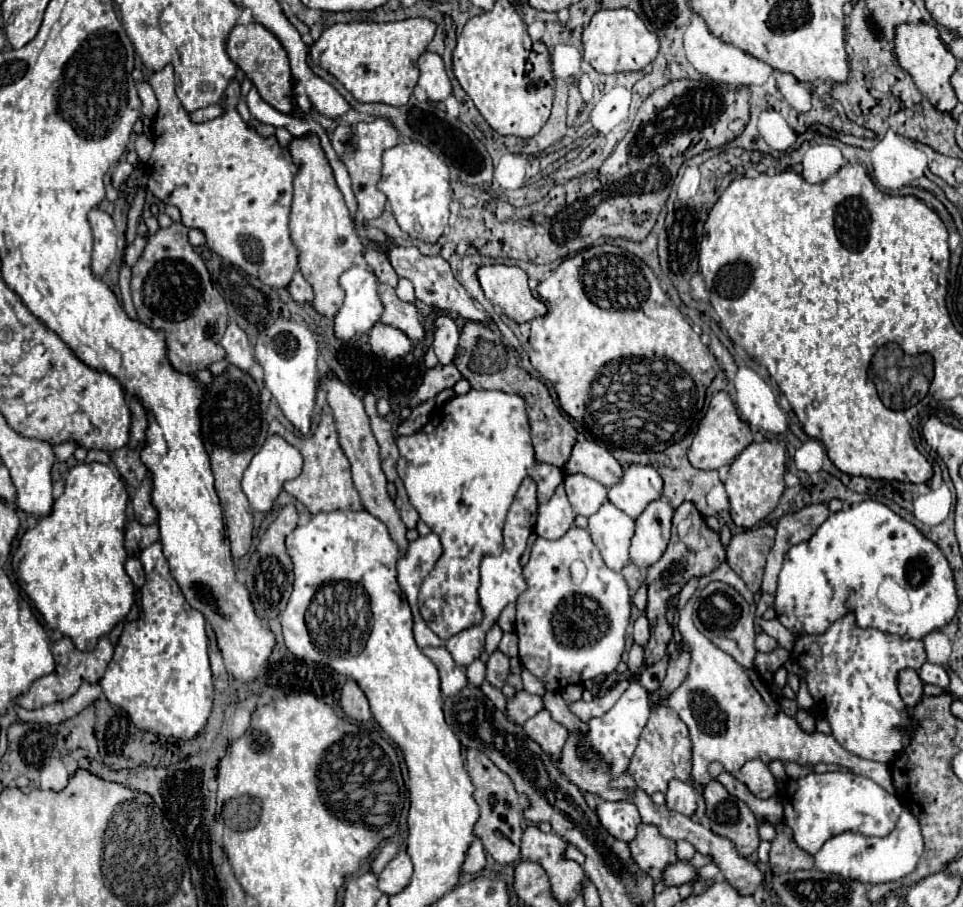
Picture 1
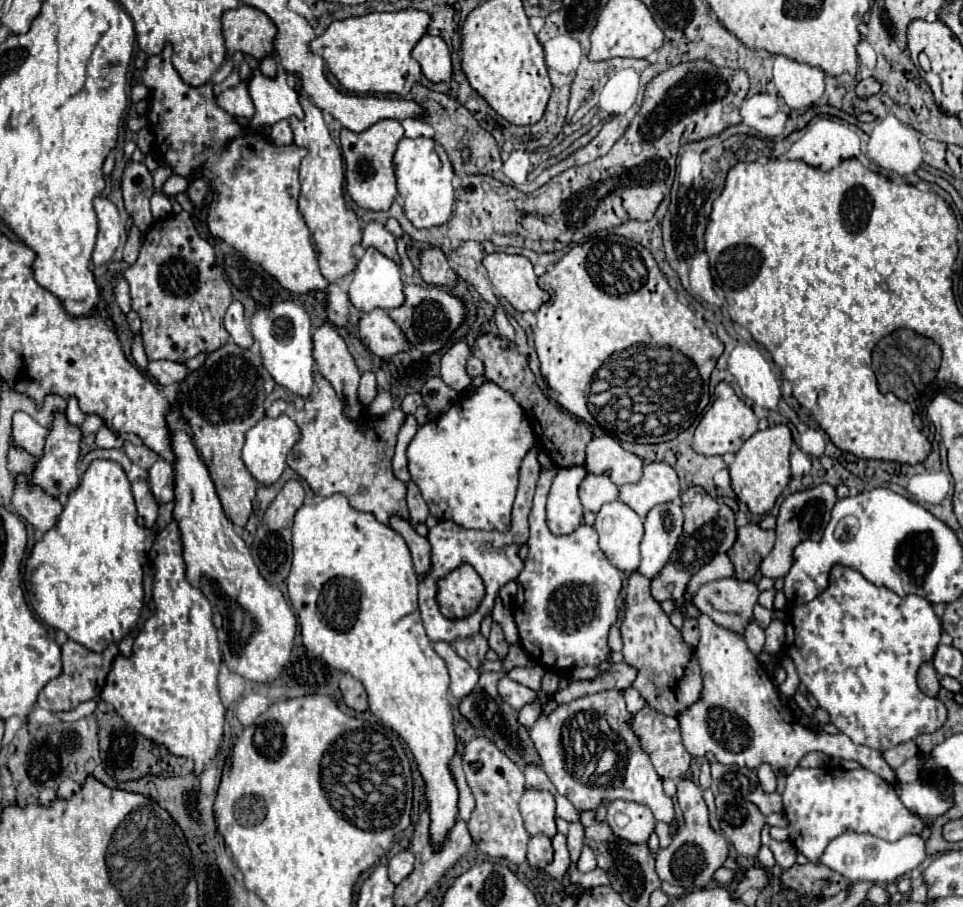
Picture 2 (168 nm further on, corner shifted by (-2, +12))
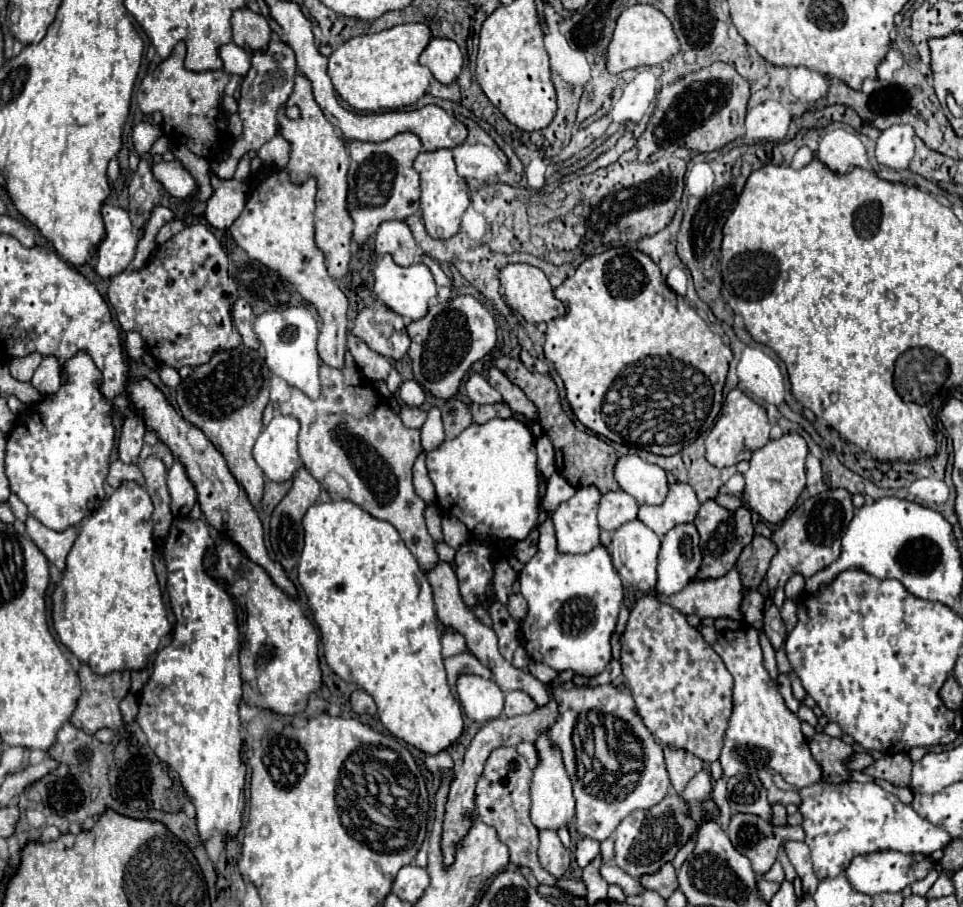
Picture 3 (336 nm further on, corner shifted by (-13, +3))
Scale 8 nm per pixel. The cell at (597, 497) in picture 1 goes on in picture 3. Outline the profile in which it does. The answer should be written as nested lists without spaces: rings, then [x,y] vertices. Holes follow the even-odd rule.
[[[616,490],[602,496],[600,508],[598,508],[598,522],[602,530],[614,532],[622,524],[636,518],[638,518],[638,504],[630,494]]]

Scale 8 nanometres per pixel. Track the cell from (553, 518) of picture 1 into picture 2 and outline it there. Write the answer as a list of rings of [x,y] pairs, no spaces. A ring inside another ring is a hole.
[[[561,467],[553,479],[547,499],[547,525],[555,535],[567,535],[583,521],[583,507],[577,495],[577,487],[583,481],[585,469]]]

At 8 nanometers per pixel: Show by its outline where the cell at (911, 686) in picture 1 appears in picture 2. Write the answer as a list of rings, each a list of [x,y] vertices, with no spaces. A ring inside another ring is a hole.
[[[923,663],[923,665],[919,667],[917,683],[919,683],[919,689],[921,689],[925,695],[937,697],[937,693],[939,693],[939,675],[937,675],[937,671],[933,669],[931,663]]]

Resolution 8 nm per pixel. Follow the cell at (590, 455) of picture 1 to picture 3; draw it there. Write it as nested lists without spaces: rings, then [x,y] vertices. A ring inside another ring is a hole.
[[[634,454],[618,458],[614,478],[624,492],[638,500],[638,504],[662,504],[668,494],[666,472]]]

